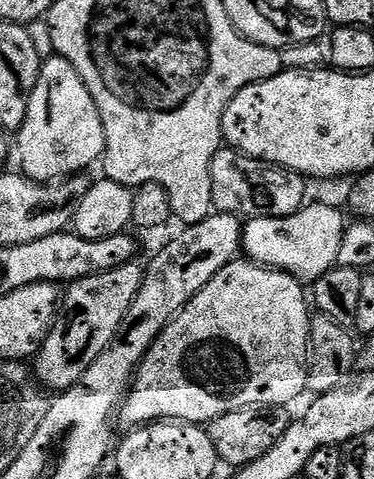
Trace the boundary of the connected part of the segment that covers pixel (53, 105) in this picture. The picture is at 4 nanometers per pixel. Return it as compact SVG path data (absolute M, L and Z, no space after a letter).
M56 55L42 62L29 99L29 111L17 137L18 168L28 181L58 181L79 175L102 158L105 127L101 123L101 111L97 111L97 103L93 103L89 87L81 83L81 75L77 75L69 59Z

